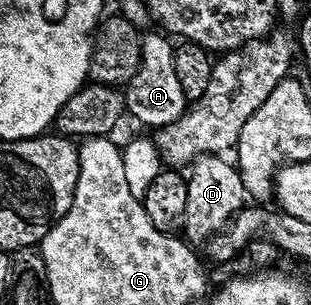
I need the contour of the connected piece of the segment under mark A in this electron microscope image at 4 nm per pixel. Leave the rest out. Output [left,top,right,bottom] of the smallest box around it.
[125,34,189,128]

